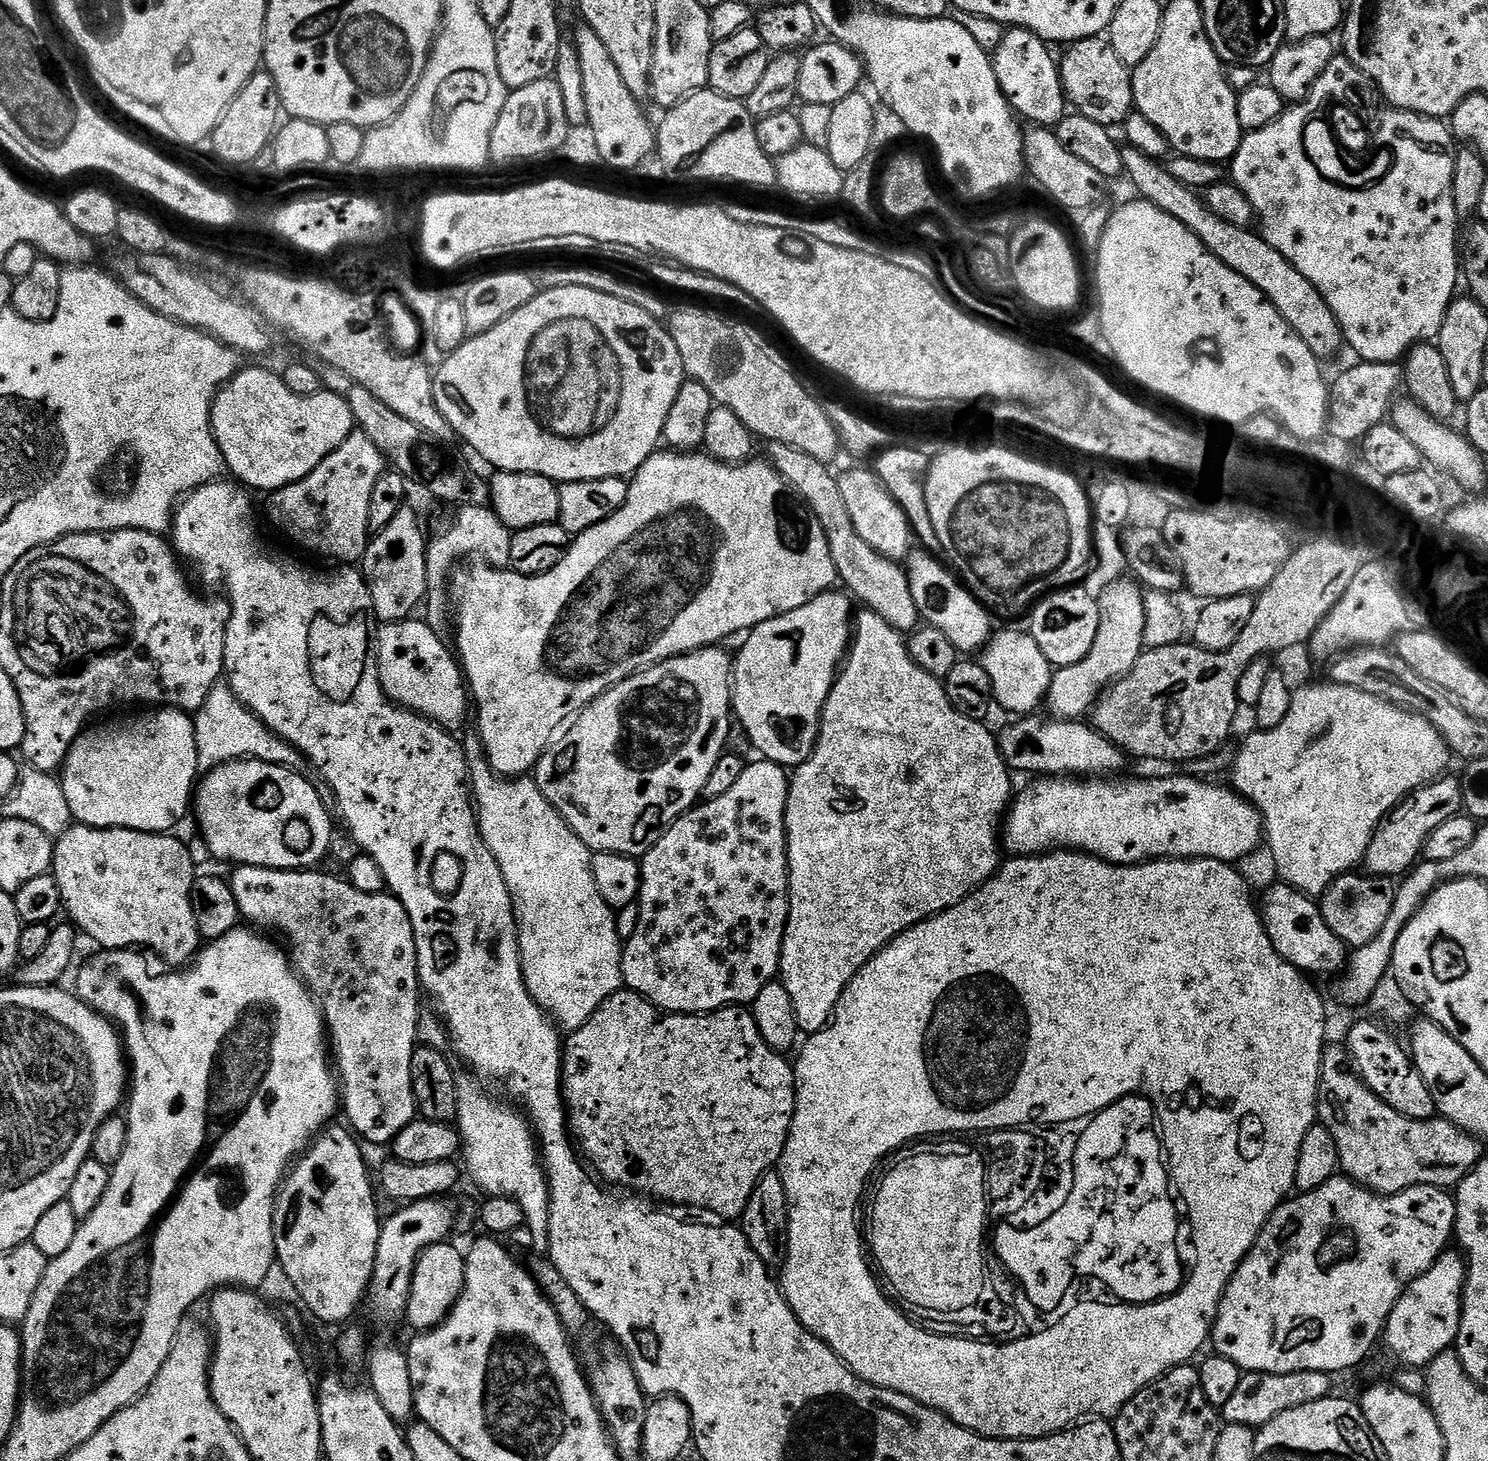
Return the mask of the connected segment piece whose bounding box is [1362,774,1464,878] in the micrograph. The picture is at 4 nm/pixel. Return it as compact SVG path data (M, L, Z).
M1445 774L1401 800L1387 817L1380 821L1362 861L1367 875L1400 878L1421 859L1426 842L1442 822L1464 812L1464 791L1457 777Z

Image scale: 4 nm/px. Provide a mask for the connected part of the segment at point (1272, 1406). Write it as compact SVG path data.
M1302 1370L1294 1374L1270 1374L1269 1372L1244 1372L1238 1387L1222 1409L1223 1419L1229 1424L1260 1429L1278 1414L1286 1414L1286 1410L1294 1410L1294 1406L1306 1406L1306 1402L1324 1400L1333 1391L1333 1377L1327 1372L1318 1370Z

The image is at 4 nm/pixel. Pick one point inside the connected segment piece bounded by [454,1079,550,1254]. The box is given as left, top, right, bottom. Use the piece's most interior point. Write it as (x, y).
(498, 1147)

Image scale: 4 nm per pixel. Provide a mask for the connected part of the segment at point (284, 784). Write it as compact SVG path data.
M232 760L228 764L219 764L216 768L211 769L207 773L208 776L199 781L198 787L195 789L194 792L194 816L196 812L196 820L198 823L200 823L200 832L199 835L202 837L204 841L204 847L207 849L208 852L212 851L214 855L217 856L220 860L229 860L229 865L232 866L247 866L250 868L282 868L285 870L312 870L317 867L316 864L319 862L320 859L323 858L324 855L328 852L328 847L332 844L332 820L334 824L334 816L333 813L330 811L329 805L328 808L326 805L324 805L324 800L322 797L320 797L320 792L318 789L315 788L314 785L311 784L310 781L307 780L304 776L299 776L301 773L299 771L293 770L291 768L283 768L282 766L278 766L277 764L267 764L266 762L262 762L261 760Z

